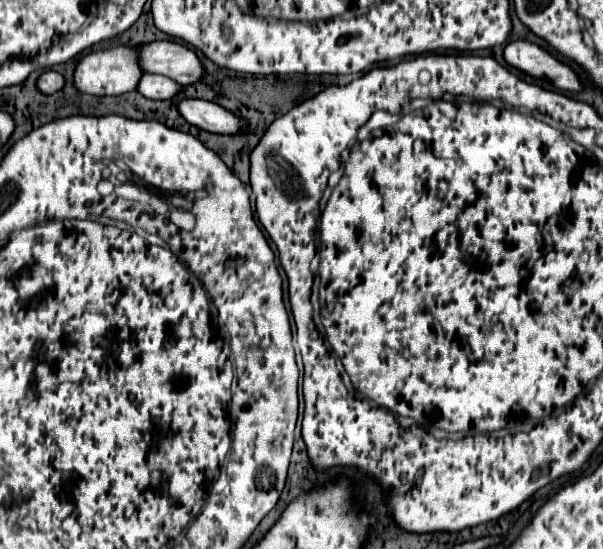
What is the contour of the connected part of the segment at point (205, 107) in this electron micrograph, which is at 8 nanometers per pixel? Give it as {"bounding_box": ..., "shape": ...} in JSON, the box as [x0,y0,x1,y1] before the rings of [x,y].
{"bounding_box":[177,99,245,133],"shape":[[[181,99],[177,111],[185,117],[187,123],[205,129],[209,133],[239,133],[245,129],[245,121],[237,115],[221,109],[219,105],[203,99]]]}

